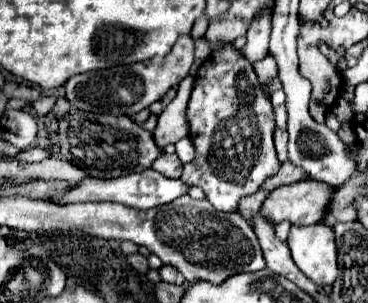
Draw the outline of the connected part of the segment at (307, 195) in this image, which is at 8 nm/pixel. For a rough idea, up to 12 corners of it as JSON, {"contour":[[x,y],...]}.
{"contour":[[317,180],[281,186],[261,212],[275,224],[317,224],[333,186]]}

